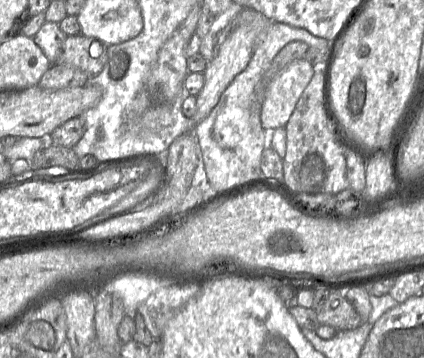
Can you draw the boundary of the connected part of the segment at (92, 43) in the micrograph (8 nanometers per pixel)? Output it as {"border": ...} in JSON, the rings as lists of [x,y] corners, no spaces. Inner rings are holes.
{"border":[[[82,33],[70,35],[63,43],[58,62],[79,68],[93,77],[101,73],[106,64],[108,46]]]}

